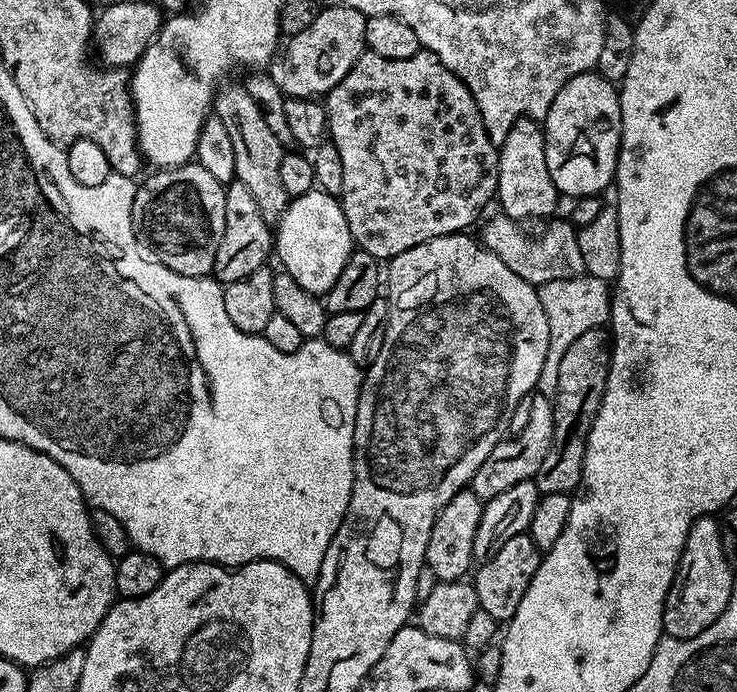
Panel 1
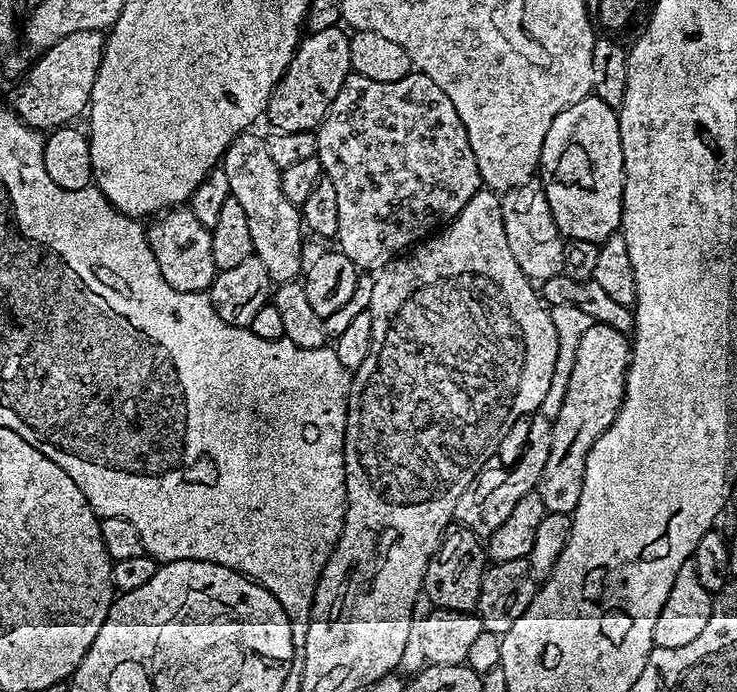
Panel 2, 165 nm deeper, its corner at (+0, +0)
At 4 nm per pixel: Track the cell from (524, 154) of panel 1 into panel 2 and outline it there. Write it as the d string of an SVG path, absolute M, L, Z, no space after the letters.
M531 180L524 185L515 185L505 192L508 193L503 193L501 197L503 220L510 252L518 262L519 268L529 279L536 282L558 275L566 266L566 244L554 222L543 185L539 181Z

